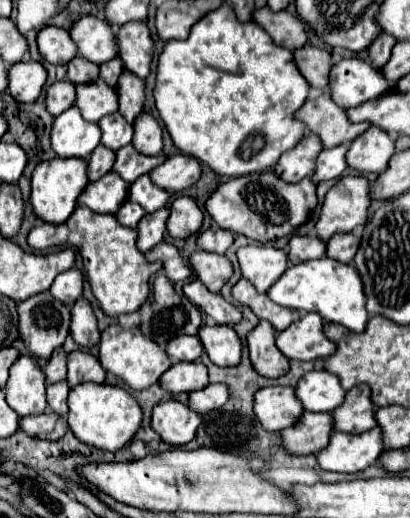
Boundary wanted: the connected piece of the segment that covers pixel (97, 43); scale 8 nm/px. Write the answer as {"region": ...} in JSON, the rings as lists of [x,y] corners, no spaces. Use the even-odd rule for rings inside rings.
{"region":[[[98,16],[80,18],[72,26],[70,36],[78,46],[78,54],[90,62],[104,64],[118,56],[116,32],[104,18]]]}

